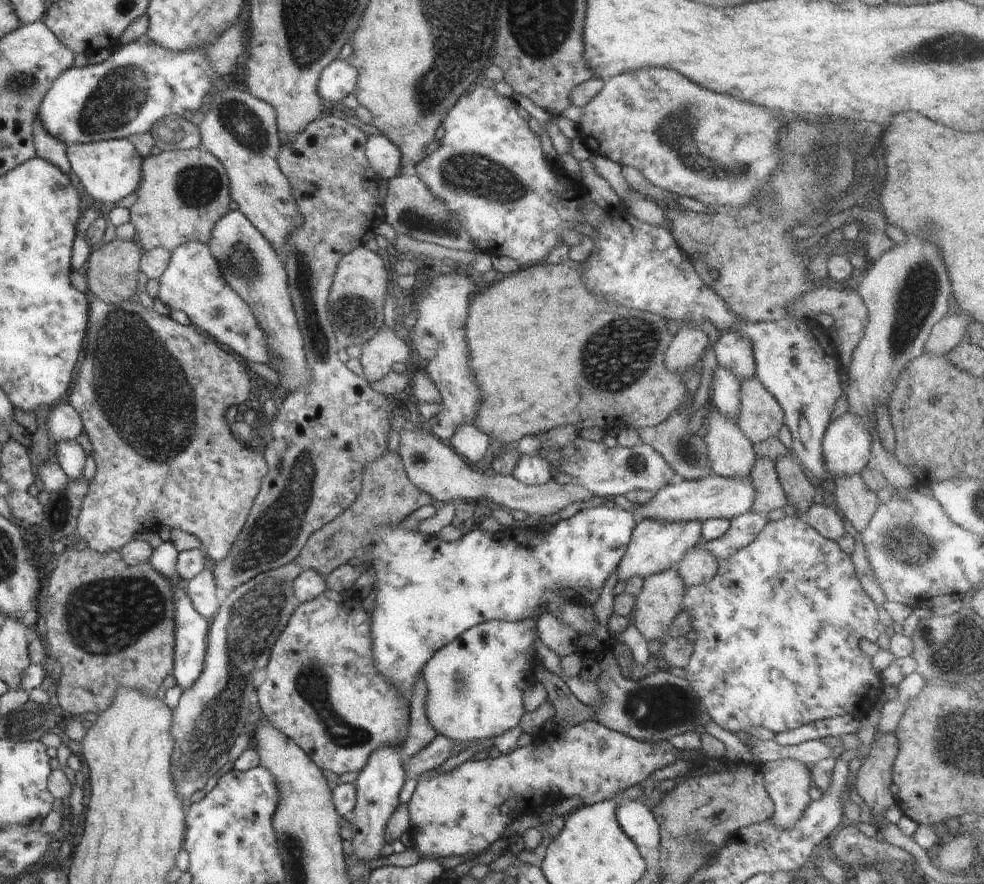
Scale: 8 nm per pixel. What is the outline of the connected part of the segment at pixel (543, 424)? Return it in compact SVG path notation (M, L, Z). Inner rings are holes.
M564 260L557 265L540 262L521 266L517 271L500 275L495 284L482 292L473 294L474 298L471 299L469 305L469 317L465 322L465 339L471 356L473 378L476 378L475 383L479 385L483 397L479 404L479 411L475 414L475 427L489 438L491 445L501 447L508 443L516 444L526 434L538 435L551 428L564 426L564 424L571 424L572 428L576 428L578 431L583 428L592 428L593 425L605 431L623 429L625 425L650 426L652 414L656 414L658 410L672 412L686 405L692 406L694 395L689 394L683 375L671 373L663 363L664 351L667 350L673 339L666 327L667 322L660 315L624 308L614 302L606 302L606 299L592 296L588 289L584 288L583 262L584 260L574 260L574 262Z

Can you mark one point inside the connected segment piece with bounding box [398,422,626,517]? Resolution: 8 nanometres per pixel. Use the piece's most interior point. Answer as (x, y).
(432, 465)

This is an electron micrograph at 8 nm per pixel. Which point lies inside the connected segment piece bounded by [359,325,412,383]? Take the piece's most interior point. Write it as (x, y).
(378, 355)

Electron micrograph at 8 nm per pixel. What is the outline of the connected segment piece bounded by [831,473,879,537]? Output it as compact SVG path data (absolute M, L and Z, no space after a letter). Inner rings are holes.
M861 473L834 479L831 491L838 512L842 512L851 522L851 531L857 537L868 526L879 508L876 493L865 486Z

